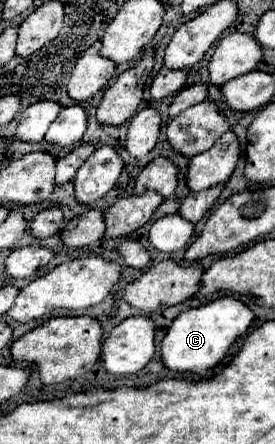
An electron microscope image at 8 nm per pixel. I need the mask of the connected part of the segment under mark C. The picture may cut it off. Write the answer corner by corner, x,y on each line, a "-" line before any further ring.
217,298
199,308
185,310
173,320
161,342
161,364
167,370
183,372
191,378
203,378
229,356
235,342
245,336
251,320
253,312
235,298

